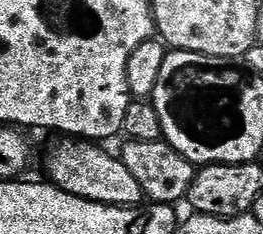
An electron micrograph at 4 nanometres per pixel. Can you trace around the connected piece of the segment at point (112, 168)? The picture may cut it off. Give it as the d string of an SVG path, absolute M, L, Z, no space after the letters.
M73 138L62 139L62 144L57 144L49 152L49 157L45 160L45 168L49 171L48 179L62 188L67 194L75 194L84 200L99 202L100 204L114 204L116 208L131 208L140 205L146 199L146 194L135 182L135 177L131 175L131 170L116 155L104 152L102 145L97 142L78 142Z

